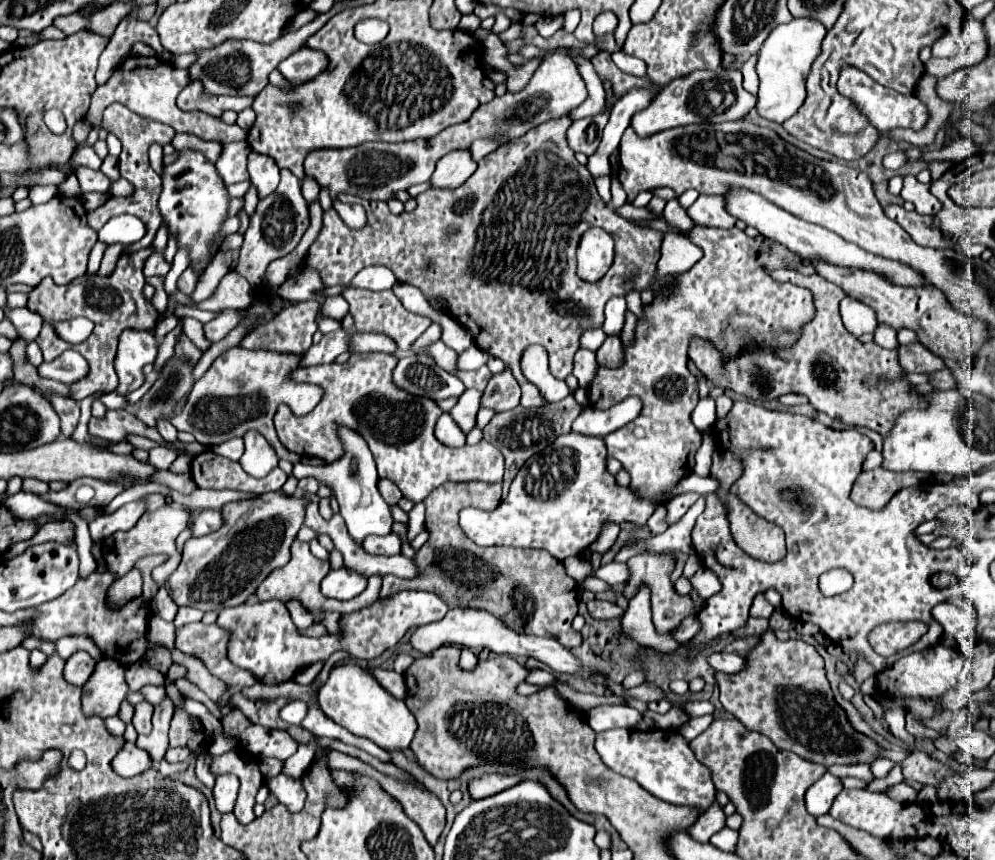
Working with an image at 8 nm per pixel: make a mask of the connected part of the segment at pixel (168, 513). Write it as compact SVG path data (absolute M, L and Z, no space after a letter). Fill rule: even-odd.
M161 506L157 508L155 512L149 512L145 514L131 530L127 532L115 532L113 536L109 536L107 540L103 540L103 556L105 556L105 562L109 566L111 572L115 572L119 578L125 576L139 558L145 558L145 556L151 556L151 554L165 554L169 560L161 566L157 566L152 570L153 580L159 584L164 585L169 574L179 566L179 552L175 548L175 538L187 528L187 522L189 522L189 514L177 506Z

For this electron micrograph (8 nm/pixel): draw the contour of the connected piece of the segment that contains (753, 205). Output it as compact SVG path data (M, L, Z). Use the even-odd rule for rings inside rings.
M733 188L727 194L723 194L723 198L725 198L729 214L733 214L737 220L743 220L747 226L757 228L763 236L767 236L771 240L777 240L783 246L787 246L789 250L797 252L805 262L811 260L811 258L823 258L823 260L827 260L831 264L837 264L837 266L855 266L855 268L863 268L863 270L873 270L873 272L879 272L885 278L889 278L893 284L901 284L901 286L921 286L921 284L927 282L921 274L917 274L909 266L905 266L901 262L881 258L881 256L875 256L875 254L869 254L869 252L861 250L859 246L841 240L837 234L825 230L823 226L817 226L817 224L805 222L801 218L795 218L793 214L789 214L783 208L769 202L767 198L761 198L761 194L753 194L751 190Z

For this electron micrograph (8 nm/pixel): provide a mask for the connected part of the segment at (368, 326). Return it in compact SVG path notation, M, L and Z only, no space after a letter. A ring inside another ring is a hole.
M345 288L341 296L349 302L349 314L355 320L355 330L357 332L379 332L387 334L397 342L397 359L414 356L416 353L411 350L411 344L431 326L431 318L421 318L421 314L409 312L399 298L371 298L371 290L363 288Z

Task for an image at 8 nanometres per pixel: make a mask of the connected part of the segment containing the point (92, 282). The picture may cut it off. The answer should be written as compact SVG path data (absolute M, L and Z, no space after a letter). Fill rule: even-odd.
M141 248L137 252L123 252L117 258L115 270L109 276L99 276L99 274L83 274L81 278L75 278L69 284L57 286L51 282L51 278L43 278L39 286L35 286L27 296L27 308L33 312L39 312L43 318L43 328L35 342L43 350L43 360L51 362L65 350L77 350L89 364L89 372L83 380L77 380L69 384L69 392L73 400L83 400L85 396L103 390L111 392L117 388L117 372L113 368L115 362L115 352L117 352L117 338L125 328L141 328L141 330L151 330L157 312L143 298L143 286L145 286L145 276L143 276L143 262L145 258L153 252L153 248ZM77 316L85 316L95 324L95 330L91 336L73 345L62 340L54 330L54 325L65 320L73 320Z

